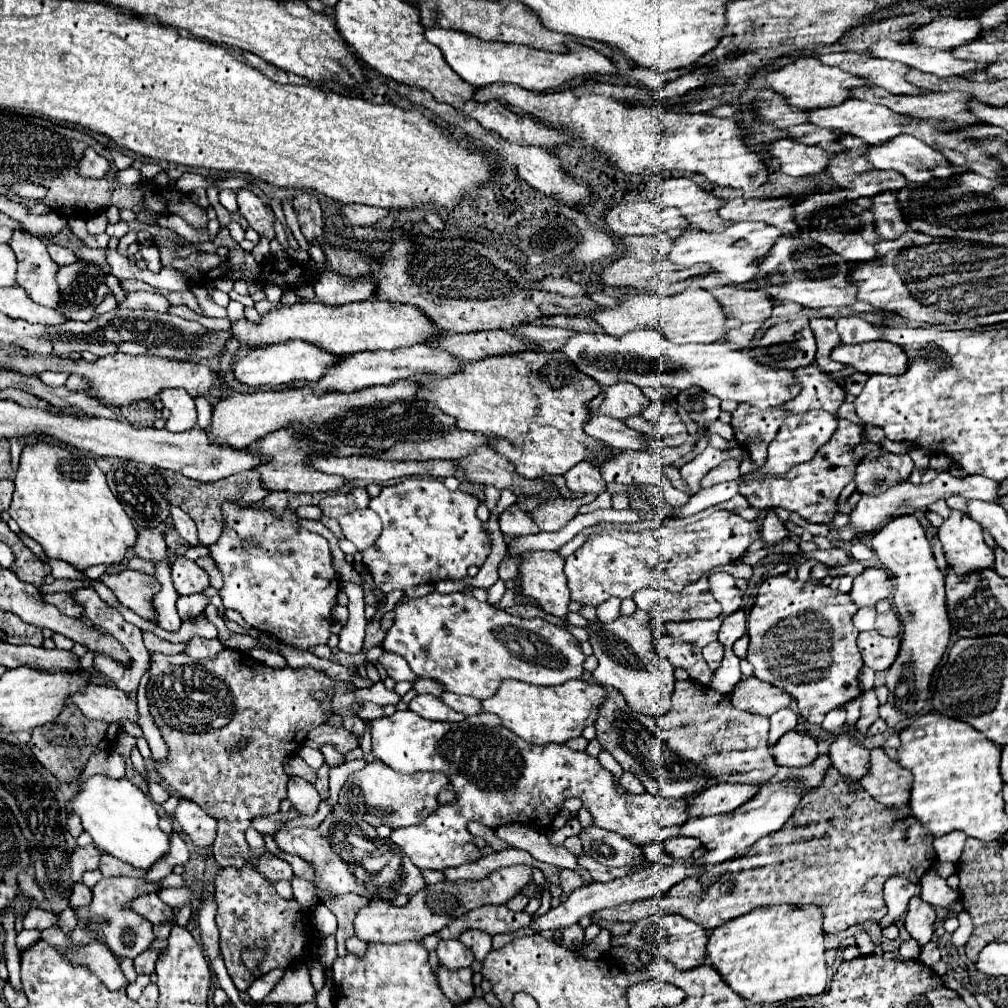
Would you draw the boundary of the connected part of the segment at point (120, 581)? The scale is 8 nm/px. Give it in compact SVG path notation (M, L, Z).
M121 571L113 575L103 573L99 579L125 607L129 607L143 619L155 619L157 613L151 605L151 597L161 589L161 583L155 577L141 571Z

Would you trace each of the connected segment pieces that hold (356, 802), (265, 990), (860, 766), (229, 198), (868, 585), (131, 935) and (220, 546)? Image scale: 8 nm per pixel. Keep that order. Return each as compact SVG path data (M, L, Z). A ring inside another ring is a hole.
M375 759L361 771L355 771L339 793L339 805L351 809L359 819L369 825L389 825L391 829L419 825L423 819L435 813L439 807L437 795L449 787L449 777L443 771L419 771L419 773L397 773L383 761Z
M273 969L273 971L269 971L265 977L255 979L253 985L247 989L249 997L251 997L253 1001L263 1001L263 999L269 995L269 991L281 981L283 973L285 973L285 969Z
M843 731L833 739L829 745L829 757L849 781L857 781L869 769L869 749L857 741L855 731Z
M221 189L219 191L219 201L227 211L237 211L237 199L235 199L235 191L233 189Z
M869 567L859 577L855 577L849 597L857 607L867 607L867 605L877 605L879 601L887 599L889 593L891 593L889 573L883 569Z
M103 877L91 889L93 891L91 903L89 905L83 905L83 907L77 907L73 911L77 915L79 925L87 927L93 935L95 933L101 933L103 939L105 939L105 943L109 945L109 949L115 955L135 959L153 941L153 931L151 931L151 923L145 917L141 917L139 913L135 913L131 907L127 907L127 905L139 896L159 891L161 889L159 885L161 885L159 881L147 881L143 877L139 877L139 879L135 879L135 877ZM95 915L101 919L101 923L99 921L93 921Z
M225 505L223 517L227 519L227 529L223 529L223 537L219 537L219 541L209 545L209 551L223 575L223 589L219 595L225 609L241 613L247 625L277 637L289 647L309 651L315 645L327 645L333 625L331 609L337 605L339 593L339 579L335 579L335 569L331 563L333 557L327 539L299 529L297 515L289 509L283 517L271 517L271 513L259 513L251 507L235 509L235 505Z

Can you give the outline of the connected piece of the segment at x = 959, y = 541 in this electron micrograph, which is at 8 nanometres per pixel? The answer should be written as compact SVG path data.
M951 511L939 527L939 541L947 563L955 567L959 575L993 567L995 557L983 539L981 525L971 521L963 511Z

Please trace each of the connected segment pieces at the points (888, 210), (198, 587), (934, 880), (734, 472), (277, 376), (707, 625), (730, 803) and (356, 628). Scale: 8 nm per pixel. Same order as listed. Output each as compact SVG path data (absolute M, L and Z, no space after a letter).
M879 193L875 197L871 197L873 205L871 205L871 213L875 217L875 233L881 239L897 239L899 235L903 235L905 231L909 231L899 207L897 207L897 199L895 193Z
M179 557L171 567L171 577L175 583L175 589L179 595L191 595L199 593L205 587L209 587L207 573L195 565L195 561L189 561L185 557Z
M933 869L921 879L921 899L935 907L949 907L959 899L959 893L951 889L943 877L939 877Z
M727 459L723 461L719 467L711 469L705 479L703 479L703 487L711 487L715 483L721 483L721 481L731 481L731 479L737 479L741 473L739 473L739 459Z
M289 341L287 345L267 345L263 349L251 349L247 355L233 363L233 377L249 387L261 385L289 385L295 381L317 381L323 369L335 361L335 355L315 349L315 345L305 345L303 341Z
M723 609L723 613L709 621L681 621L666 624L667 634L673 639L683 639L697 647L705 647L717 639L717 631L725 617L735 613L737 609Z
M717 783L705 791L701 791L695 799L691 799L685 807L687 817L707 817L707 815L719 815L729 813L743 805L743 801L749 801L759 787L751 785L731 785L731 783Z
M343 583L343 591L349 597L349 621L343 627L339 635L339 649L345 653L355 655L363 647L363 635L365 635L365 603L363 603L363 587L357 583Z

